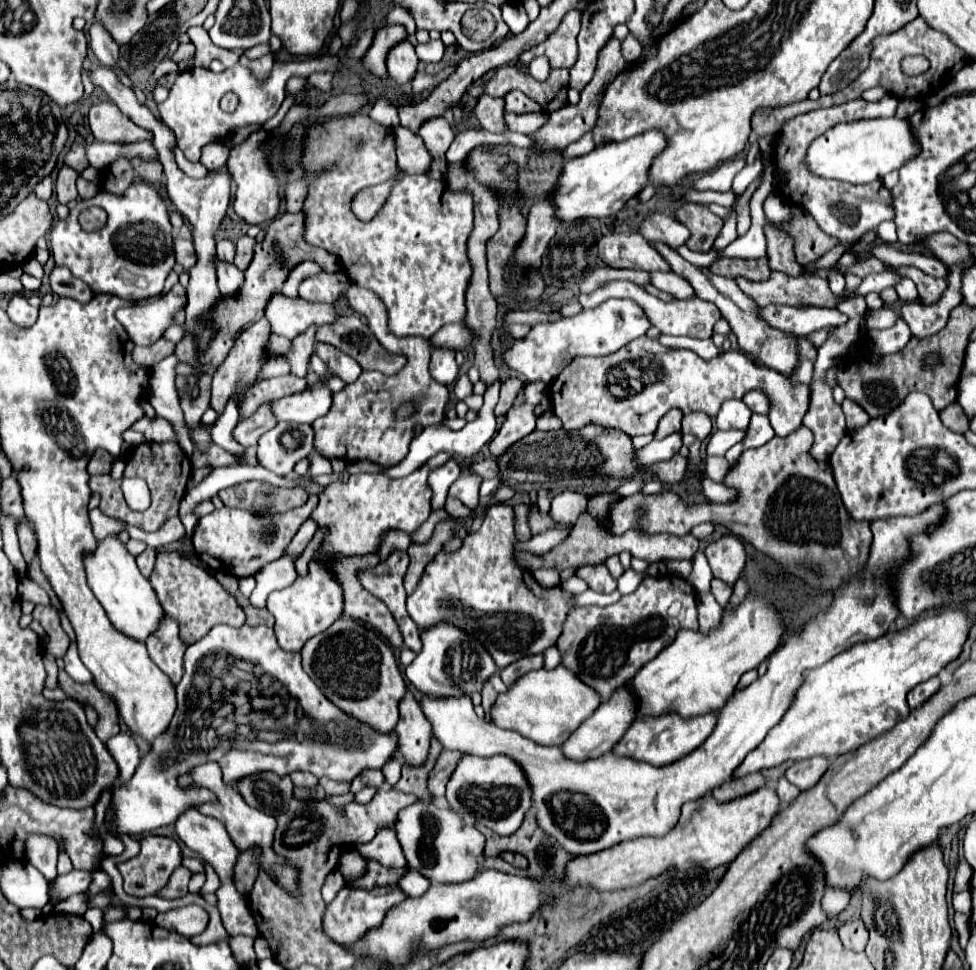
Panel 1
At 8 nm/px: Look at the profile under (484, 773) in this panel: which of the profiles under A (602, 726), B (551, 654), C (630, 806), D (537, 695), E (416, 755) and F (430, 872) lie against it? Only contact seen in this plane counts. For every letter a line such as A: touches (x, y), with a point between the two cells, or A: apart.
A: apart
B: apart
C: touches (514, 761)
D: apart
E: apart
F: touches (460, 816)

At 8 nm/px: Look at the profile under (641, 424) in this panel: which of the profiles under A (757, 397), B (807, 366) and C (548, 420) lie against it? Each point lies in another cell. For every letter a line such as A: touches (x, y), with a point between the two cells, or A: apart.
A: touches (764, 393)
B: touches (800, 381)
C: touches (557, 416)

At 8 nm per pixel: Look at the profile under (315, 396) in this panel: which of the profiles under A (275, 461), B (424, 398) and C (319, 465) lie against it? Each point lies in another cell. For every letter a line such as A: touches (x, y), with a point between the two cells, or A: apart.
A: touches (295, 421)
B: touches (326, 412)
C: apart

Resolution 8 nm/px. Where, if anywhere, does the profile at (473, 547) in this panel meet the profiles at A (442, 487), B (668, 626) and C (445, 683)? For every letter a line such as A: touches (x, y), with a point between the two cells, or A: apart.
A: apart
B: touches (562, 624)
C: touches (469, 636)

